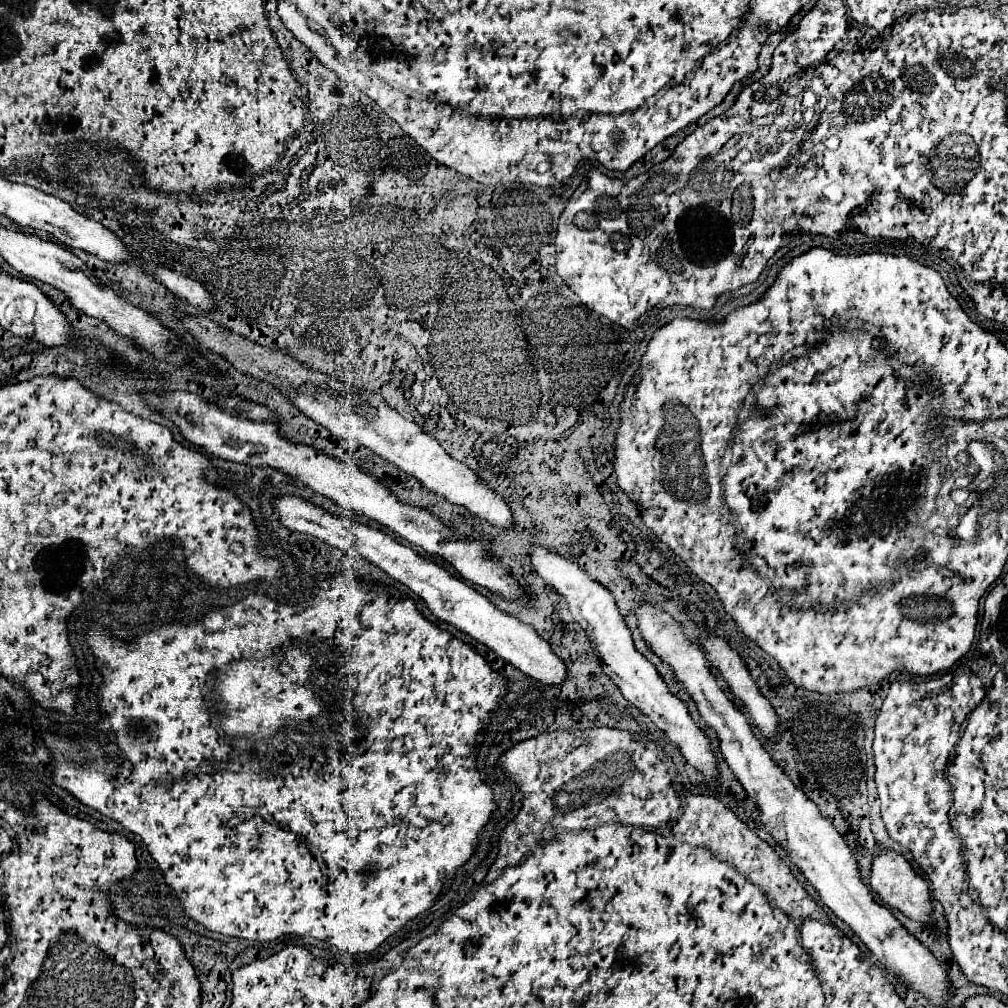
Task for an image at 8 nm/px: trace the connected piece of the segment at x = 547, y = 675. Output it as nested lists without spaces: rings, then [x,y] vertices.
[[[283,496],[283,498],[277,498],[273,506],[275,506],[275,512],[277,512],[281,524],[285,524],[287,528],[297,530],[297,532],[311,534],[311,536],[315,536],[315,538],[319,538],[319,540],[335,546],[335,548],[341,548],[341,550],[353,548],[365,560],[369,560],[371,564],[375,564],[383,572],[387,572],[393,580],[405,584],[411,592],[415,592],[427,604],[427,608],[431,610],[433,616],[437,616],[439,620],[469,634],[473,640],[485,644],[499,658],[513,664],[515,668],[525,672],[529,678],[535,678],[543,684],[561,684],[565,680],[565,674],[567,674],[565,664],[561,662],[561,658],[557,658],[551,652],[549,644],[543,638],[539,638],[537,632],[529,624],[519,622],[517,618],[497,610],[485,596],[481,596],[479,592],[469,588],[459,578],[451,576],[445,568],[441,568],[433,560],[423,558],[413,548],[399,544],[389,534],[375,530],[367,524],[361,524],[357,520],[341,520],[341,518],[337,518],[337,516],[333,516],[333,514],[301,500],[301,498]]]

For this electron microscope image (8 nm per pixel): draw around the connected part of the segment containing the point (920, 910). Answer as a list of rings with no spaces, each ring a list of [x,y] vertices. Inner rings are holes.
[[[879,846],[875,848],[873,854],[873,866],[871,866],[871,876],[869,876],[869,884],[873,888],[873,892],[877,892],[881,896],[881,900],[885,904],[889,904],[891,908],[901,910],[903,914],[907,914],[909,918],[917,920],[917,922],[931,922],[931,902],[929,902],[929,886],[927,882],[917,876],[911,868],[911,864],[905,860],[905,856],[897,850],[879,850]]]

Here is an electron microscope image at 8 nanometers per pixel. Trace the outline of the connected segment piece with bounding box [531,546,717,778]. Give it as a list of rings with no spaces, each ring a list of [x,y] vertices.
[[[533,546],[531,558],[533,558],[533,566],[535,566],[537,574],[545,582],[549,582],[569,602],[571,616],[575,618],[575,622],[581,624],[583,632],[587,634],[591,648],[601,658],[603,672],[609,676],[609,680],[613,684],[617,684],[621,694],[631,704],[635,704],[641,712],[645,712],[657,724],[657,728],[667,732],[667,736],[681,748],[681,754],[695,770],[699,770],[705,778],[717,778],[717,760],[709,748],[707,736],[693,722],[691,714],[687,712],[687,704],[681,702],[675,694],[671,694],[671,690],[665,686],[665,682],[657,674],[655,666],[643,654],[639,654],[635,650],[631,632],[629,632],[623,616],[617,612],[615,598],[599,582],[595,582],[587,574],[583,574],[575,562],[561,558],[559,554],[549,552],[543,546]]]

